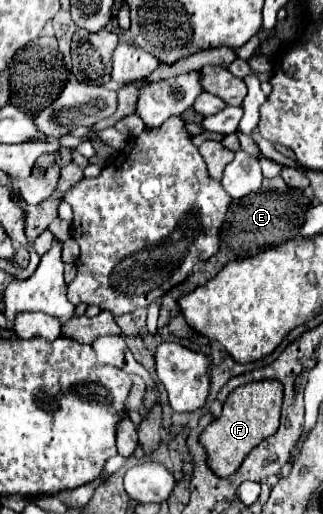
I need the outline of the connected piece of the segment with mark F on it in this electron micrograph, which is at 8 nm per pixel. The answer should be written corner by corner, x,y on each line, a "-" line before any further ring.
276,380
252,382
236,388
234,394
224,402
220,418
216,418
198,438
206,450
208,468
220,478
228,478
230,474
234,474
248,456
248,452
278,430
280,408
282,408
282,384

